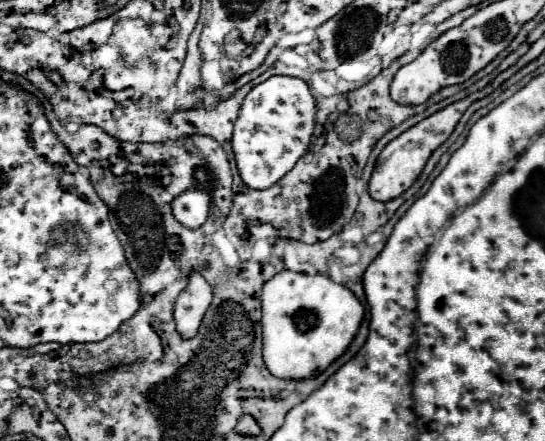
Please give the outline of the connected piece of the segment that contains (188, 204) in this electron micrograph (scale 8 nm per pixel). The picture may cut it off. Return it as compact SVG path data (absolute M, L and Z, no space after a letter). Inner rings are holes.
M187 190L173 200L173 216L187 228L199 228L209 212L209 198L201 190Z

